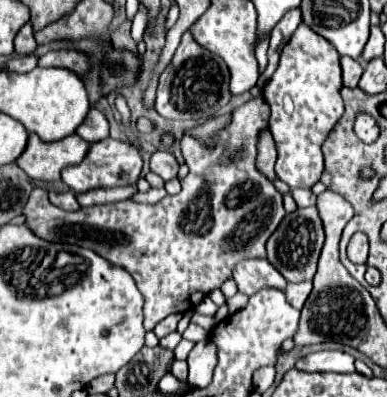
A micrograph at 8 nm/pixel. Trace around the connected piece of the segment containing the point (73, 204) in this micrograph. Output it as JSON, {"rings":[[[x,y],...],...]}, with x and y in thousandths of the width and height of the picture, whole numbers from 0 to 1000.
{"rings":[[[127,481],[127,506],[168,531],[199,531],[204,526],[204,511],[194,501],[194,486],[189,481],[173,481],[173,486],[142,486],[142,481]]]}

